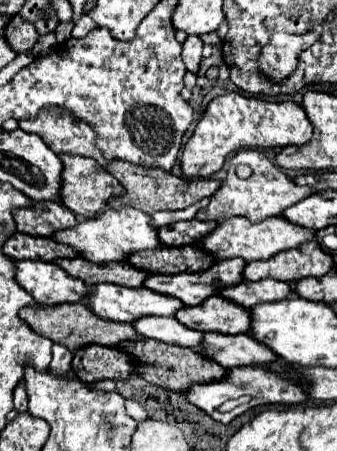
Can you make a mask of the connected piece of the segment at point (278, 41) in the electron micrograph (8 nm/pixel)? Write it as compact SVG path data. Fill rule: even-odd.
M317 26L301 36L285 32L273 33L271 40L259 54L259 70L273 82L282 81L295 70L299 54L315 44L319 32L321 28Z

